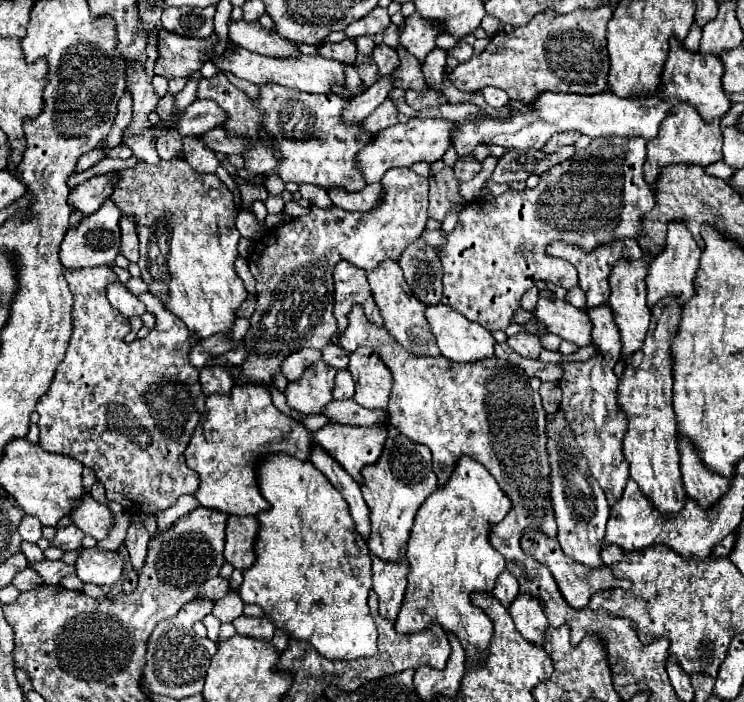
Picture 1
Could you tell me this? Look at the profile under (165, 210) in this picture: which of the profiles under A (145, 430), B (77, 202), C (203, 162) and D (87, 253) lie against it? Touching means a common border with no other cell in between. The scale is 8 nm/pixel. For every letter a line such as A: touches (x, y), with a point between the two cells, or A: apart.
A: touches (170, 311)
B: touches (113, 184)
C: touches (195, 169)
D: touches (117, 206)

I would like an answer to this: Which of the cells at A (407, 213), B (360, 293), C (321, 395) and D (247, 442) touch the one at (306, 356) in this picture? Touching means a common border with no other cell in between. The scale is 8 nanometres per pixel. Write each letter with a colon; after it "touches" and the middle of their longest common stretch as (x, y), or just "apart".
A: touches (296, 351)
B: apart
C: touches (305, 370)
D: apart

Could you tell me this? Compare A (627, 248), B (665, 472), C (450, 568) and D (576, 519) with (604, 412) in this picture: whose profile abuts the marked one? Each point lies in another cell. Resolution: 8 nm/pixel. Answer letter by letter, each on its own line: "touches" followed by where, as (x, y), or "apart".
A: touches (599, 305)
B: touches (626, 427)
C: apart
D: touches (584, 456)

